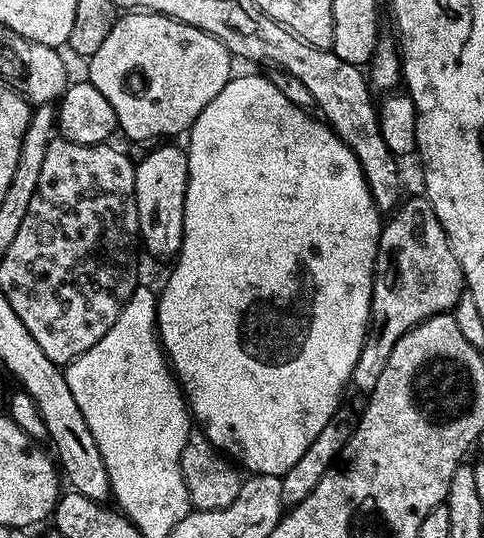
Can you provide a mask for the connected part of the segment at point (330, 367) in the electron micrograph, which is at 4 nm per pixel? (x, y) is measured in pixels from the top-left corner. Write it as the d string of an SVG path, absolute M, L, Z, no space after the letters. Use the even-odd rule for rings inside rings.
M235 75L224 86L224 90L220 90L220 94L216 94L216 98L212 98L212 102L208 102L208 106L204 106L200 118L196 118L196 122L190 127L188 133L188 139L190 139L190 148L188 147L188 170L190 171L190 177L186 187L186 201L184 202L182 249L180 249L176 257L178 265L171 270L170 277L167 278L162 292L160 288L160 295L158 296L158 339L162 342L162 351L166 354L166 359L173 371L175 380L182 386L182 391L193 419L197 423L198 420L202 423L199 424L200 431L214 443L215 448L219 452L233 458L235 461L243 460L251 468L249 470L251 473L260 476L276 476L279 478L283 476L301 458L304 450L308 450L308 446L312 446L312 438L316 438L316 434L320 434L320 430L324 430L324 426L331 424L333 416L330 415L337 410L338 403L342 400L342 391L348 388L350 384L350 375L356 366L356 358L360 358L362 343L370 327L374 263L378 253L378 235L382 233L383 221L380 219L378 208L374 205L374 199L368 190L366 179L360 170L360 162L356 158L354 151L339 138L333 128L326 123L325 119L319 118L317 115L314 115L315 117L310 115L314 114L311 114L305 108L288 102L288 98L284 98L284 94L280 94L280 90L275 86L273 79L266 77L265 80L262 76Z

